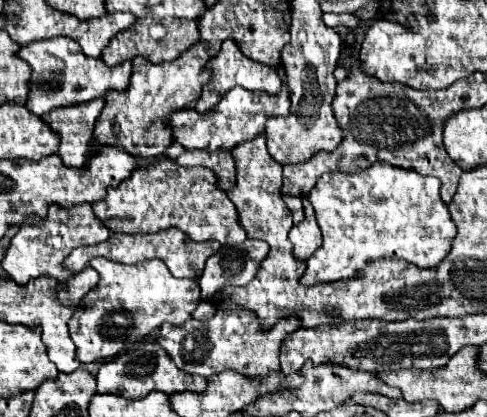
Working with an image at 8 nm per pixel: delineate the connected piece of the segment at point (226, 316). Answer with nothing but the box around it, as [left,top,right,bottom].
[156,308,300,380]

